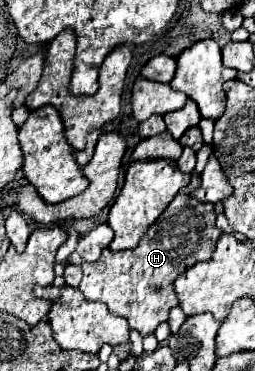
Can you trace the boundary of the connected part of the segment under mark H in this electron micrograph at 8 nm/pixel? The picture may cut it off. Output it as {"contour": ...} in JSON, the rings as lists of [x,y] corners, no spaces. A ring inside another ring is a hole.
{"contour":[[[178,193],[158,217],[158,223],[146,231],[134,249],[104,249],[98,261],[84,263],[80,291],[88,301],[106,303],[112,315],[124,317],[130,329],[140,331],[144,337],[154,333],[154,329],[168,319],[170,309],[178,305],[174,293],[176,277],[194,263],[210,259],[220,235],[222,231],[216,227],[214,205],[198,203],[192,195]]]}

